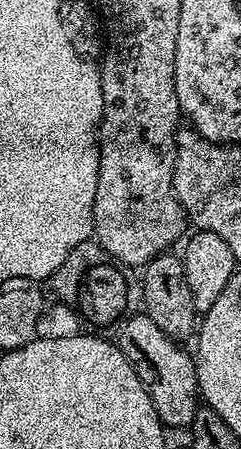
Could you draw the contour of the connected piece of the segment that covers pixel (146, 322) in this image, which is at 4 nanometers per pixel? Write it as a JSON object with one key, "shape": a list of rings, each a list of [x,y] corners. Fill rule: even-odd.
{"shape":[[[145,312],[132,313],[130,317],[122,323],[123,331],[117,337],[117,345],[121,353],[129,360],[129,364],[137,372],[141,384],[149,392],[151,403],[155,406],[155,411],[164,427],[175,430],[190,427],[193,416],[198,412],[201,405],[199,397],[199,381],[195,371],[195,360],[190,353],[183,351],[184,347],[178,342],[174,342],[169,336],[165,336],[153,320]]]}

